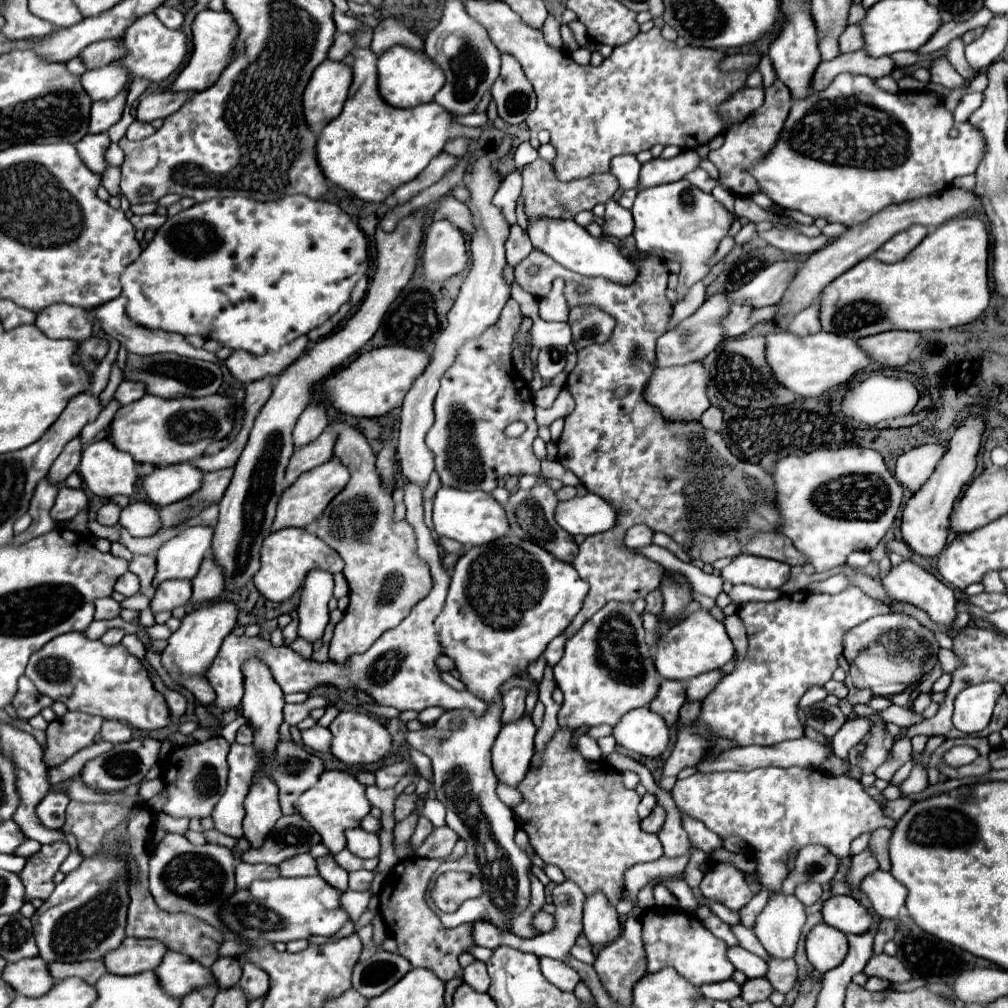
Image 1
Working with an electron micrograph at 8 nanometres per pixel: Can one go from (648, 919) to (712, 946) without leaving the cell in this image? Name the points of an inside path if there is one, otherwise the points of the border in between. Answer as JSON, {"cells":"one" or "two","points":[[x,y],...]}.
{"cells":"one","points":[[669,926]]}

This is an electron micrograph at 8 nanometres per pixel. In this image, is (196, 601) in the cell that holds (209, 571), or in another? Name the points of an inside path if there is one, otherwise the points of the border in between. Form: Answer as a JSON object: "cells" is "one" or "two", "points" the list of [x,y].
{"cells":"one","points":[[209,587]]}

